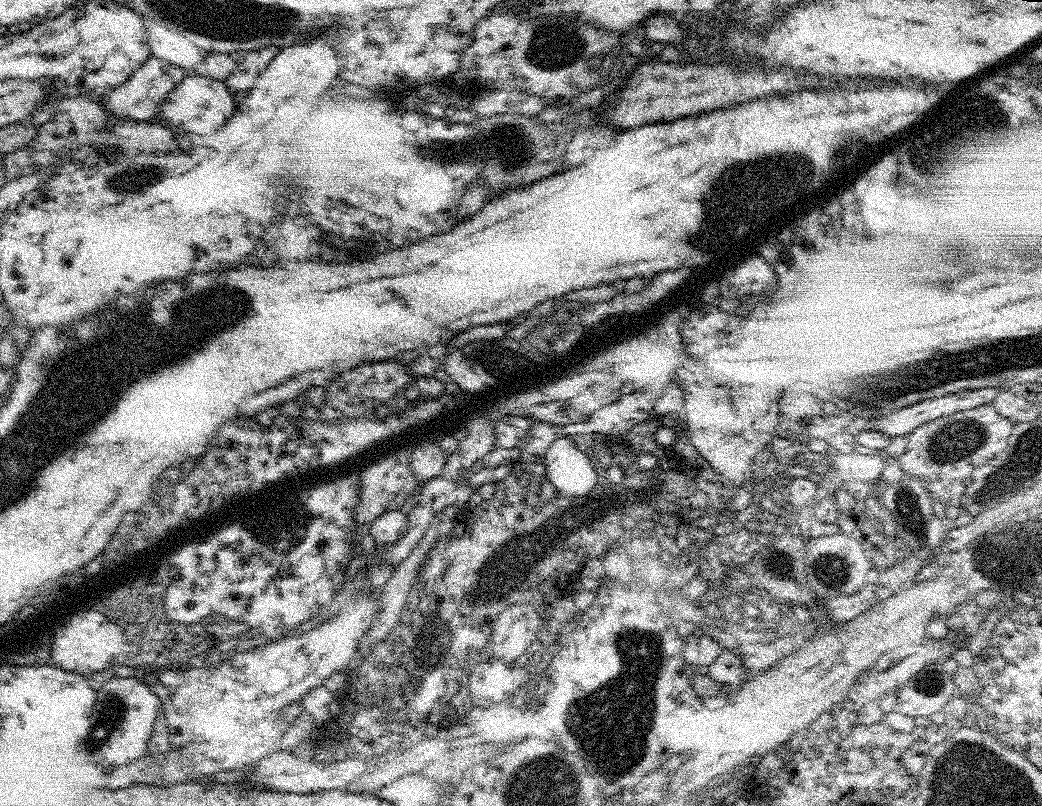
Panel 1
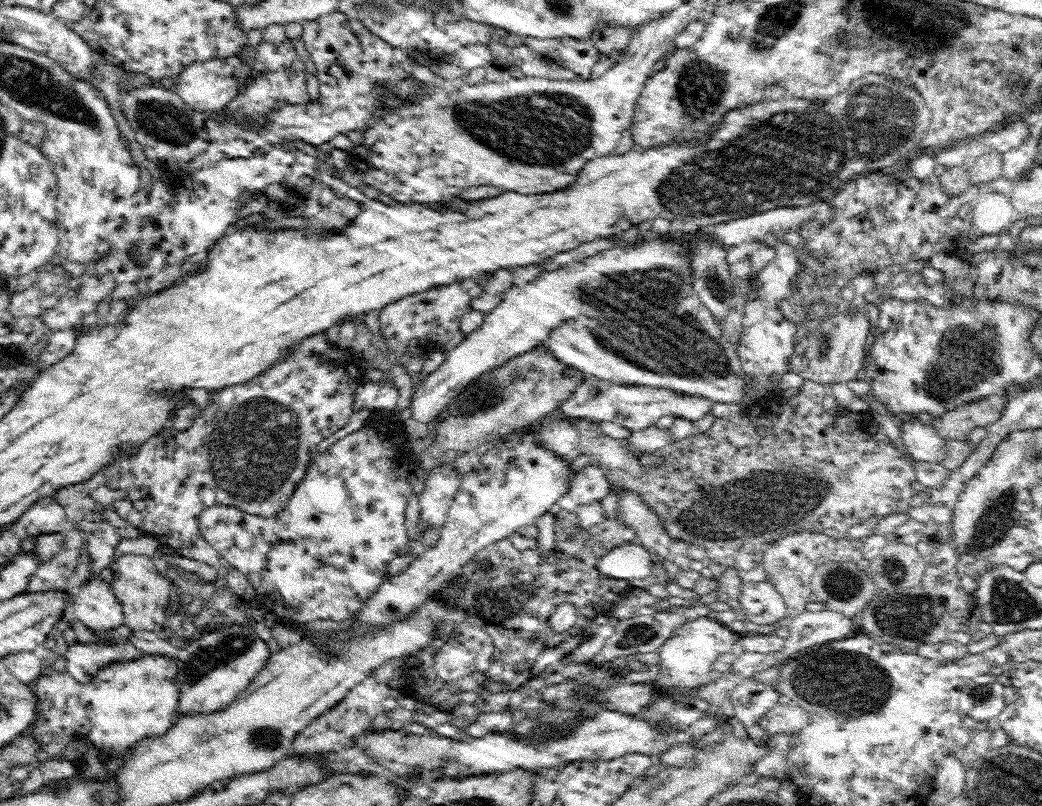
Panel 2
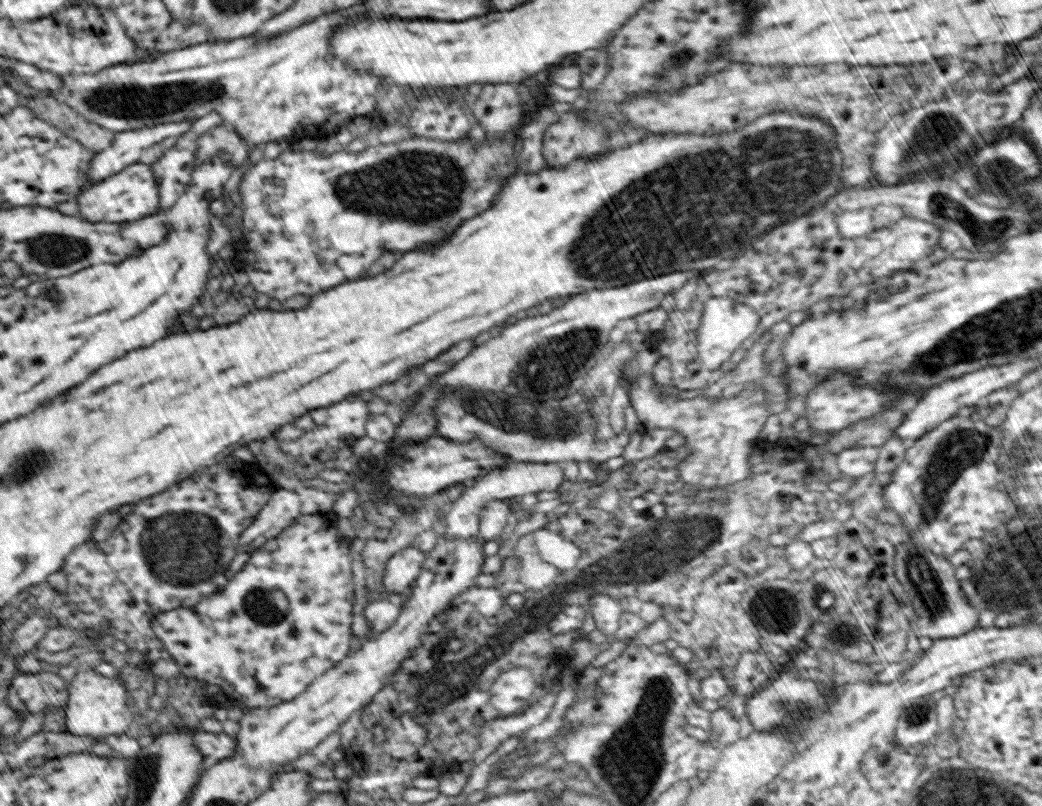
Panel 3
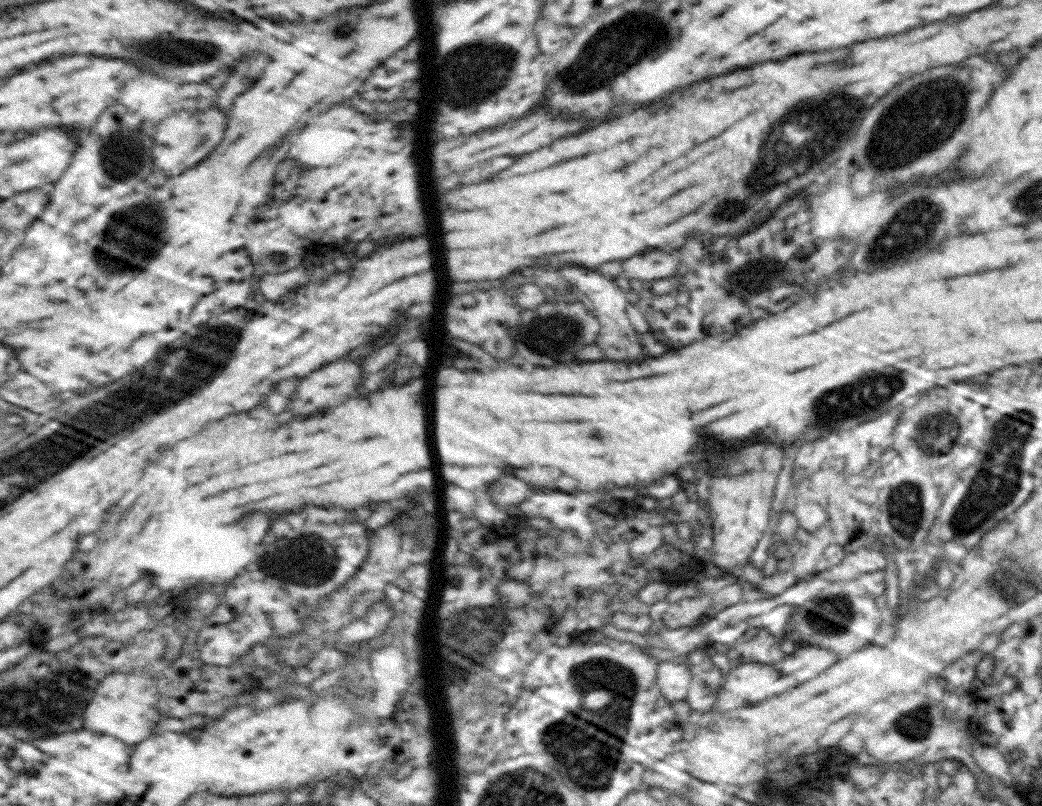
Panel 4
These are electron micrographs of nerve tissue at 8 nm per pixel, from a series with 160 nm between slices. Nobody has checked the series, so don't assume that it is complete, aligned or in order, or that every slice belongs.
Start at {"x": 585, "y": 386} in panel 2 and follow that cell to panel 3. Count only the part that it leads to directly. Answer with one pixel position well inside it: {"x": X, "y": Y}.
{"x": 463, "y": 519}

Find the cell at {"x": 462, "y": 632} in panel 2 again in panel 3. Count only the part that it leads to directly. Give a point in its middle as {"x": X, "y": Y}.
{"x": 403, "y": 738}

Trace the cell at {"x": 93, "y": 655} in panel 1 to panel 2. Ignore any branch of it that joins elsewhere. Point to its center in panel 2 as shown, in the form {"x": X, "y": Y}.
{"x": 144, "y": 592}

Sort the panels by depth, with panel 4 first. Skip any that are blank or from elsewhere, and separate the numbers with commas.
4, 1, 3, 2

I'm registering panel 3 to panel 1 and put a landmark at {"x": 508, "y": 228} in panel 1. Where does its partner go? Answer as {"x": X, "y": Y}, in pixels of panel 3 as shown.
{"x": 430, "y": 260}

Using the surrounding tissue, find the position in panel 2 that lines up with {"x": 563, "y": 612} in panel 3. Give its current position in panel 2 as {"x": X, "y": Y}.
{"x": 620, "y": 551}

